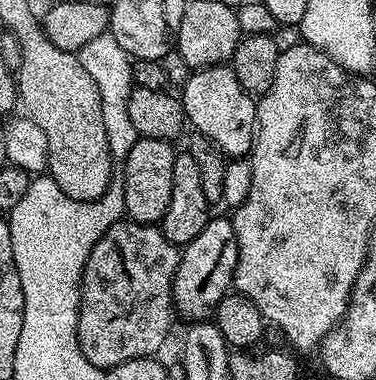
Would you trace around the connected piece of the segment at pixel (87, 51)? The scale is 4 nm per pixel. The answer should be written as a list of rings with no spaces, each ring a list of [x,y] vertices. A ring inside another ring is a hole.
[[[109,33],[101,37],[93,37],[89,45],[85,45],[77,52],[81,65],[85,65],[85,73],[93,77],[97,85],[97,93],[101,93],[101,117],[107,126],[107,145],[111,150],[112,160],[122,161],[126,159],[129,149],[139,140],[137,129],[133,129],[133,121],[129,121],[128,99],[133,86],[131,78],[130,55],[117,45],[117,41]]]

